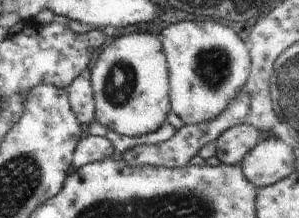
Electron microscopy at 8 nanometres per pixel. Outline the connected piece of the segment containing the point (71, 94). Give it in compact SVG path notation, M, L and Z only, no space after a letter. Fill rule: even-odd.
M81 75L77 77L65 90L71 109L80 125L93 123L96 120L96 105L88 76Z

